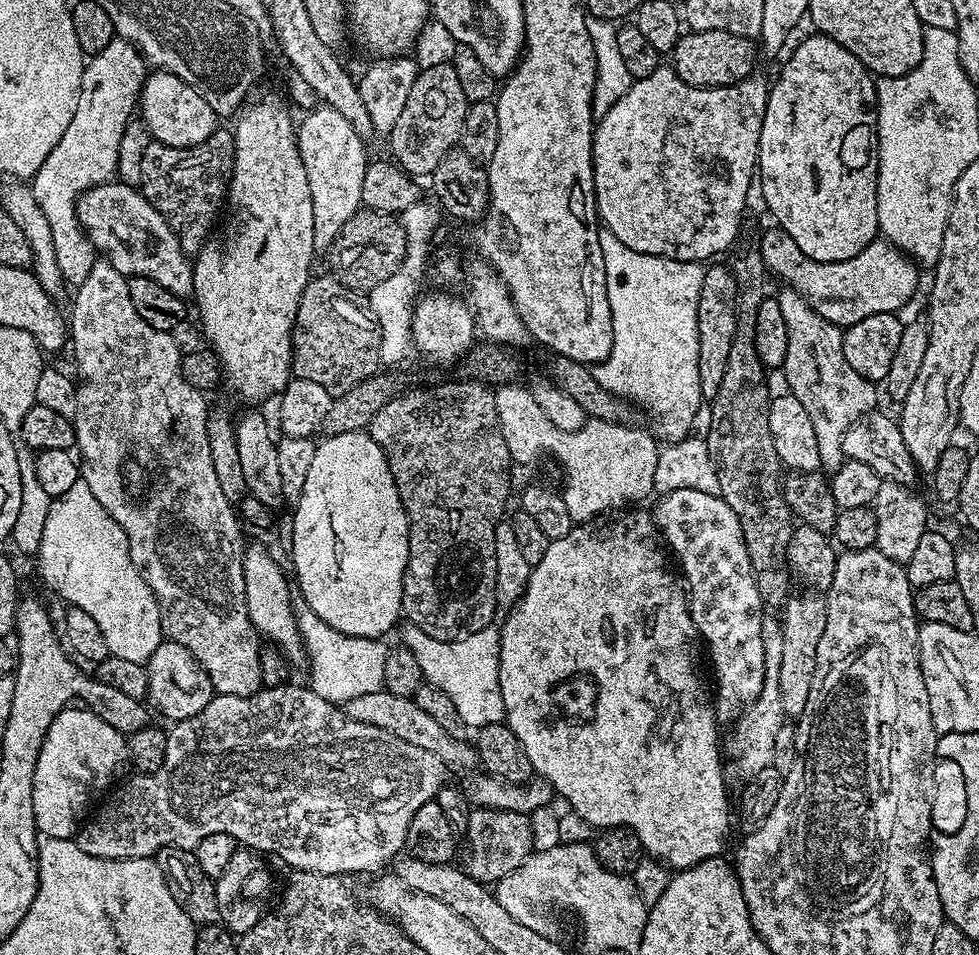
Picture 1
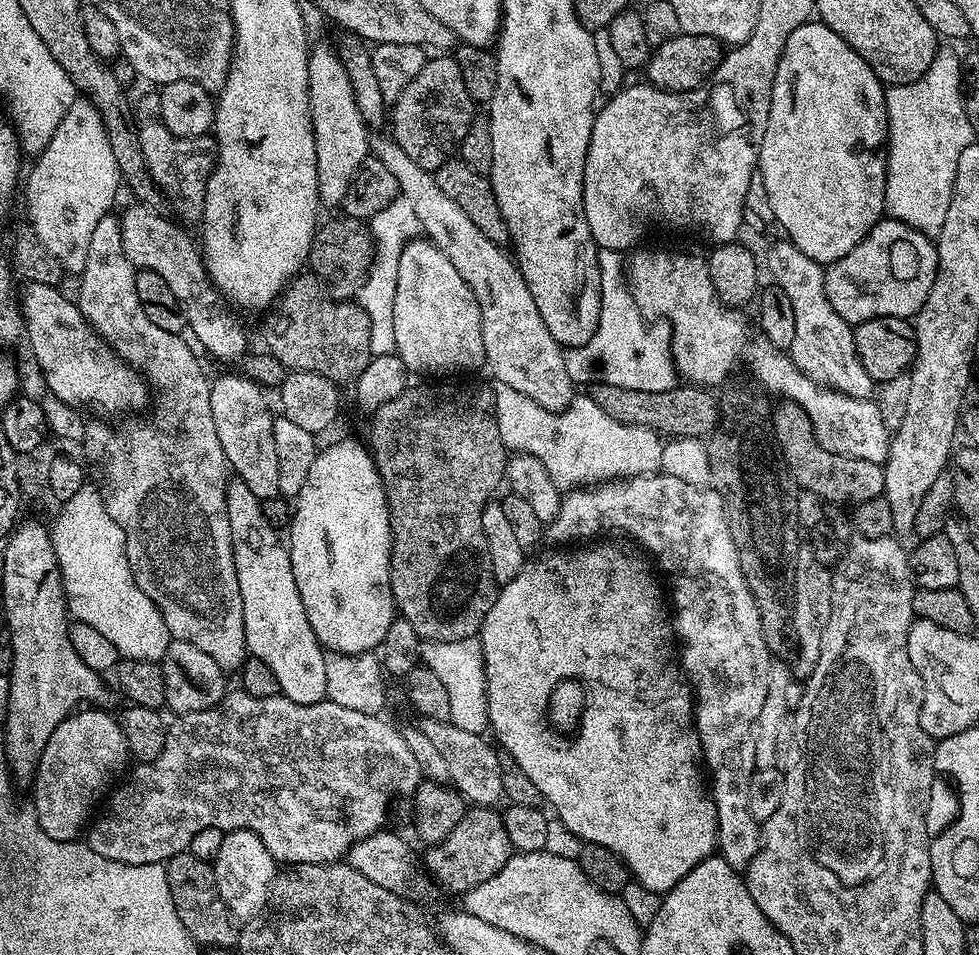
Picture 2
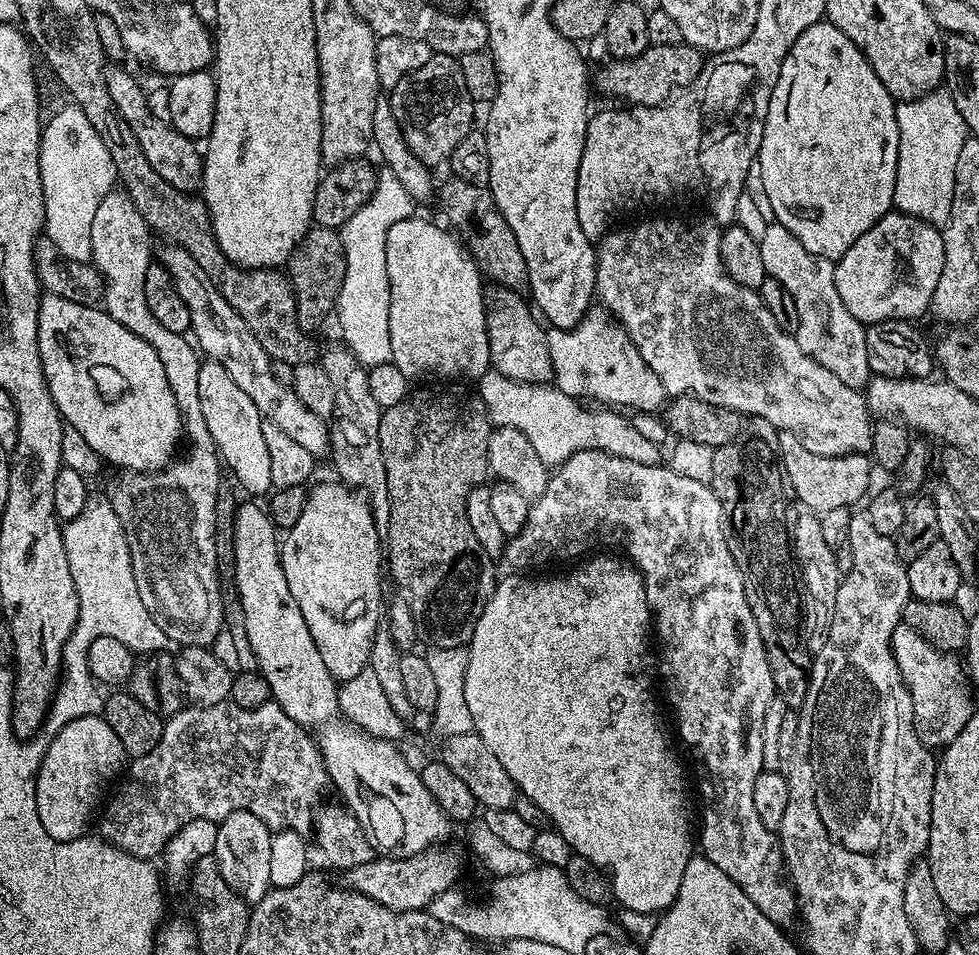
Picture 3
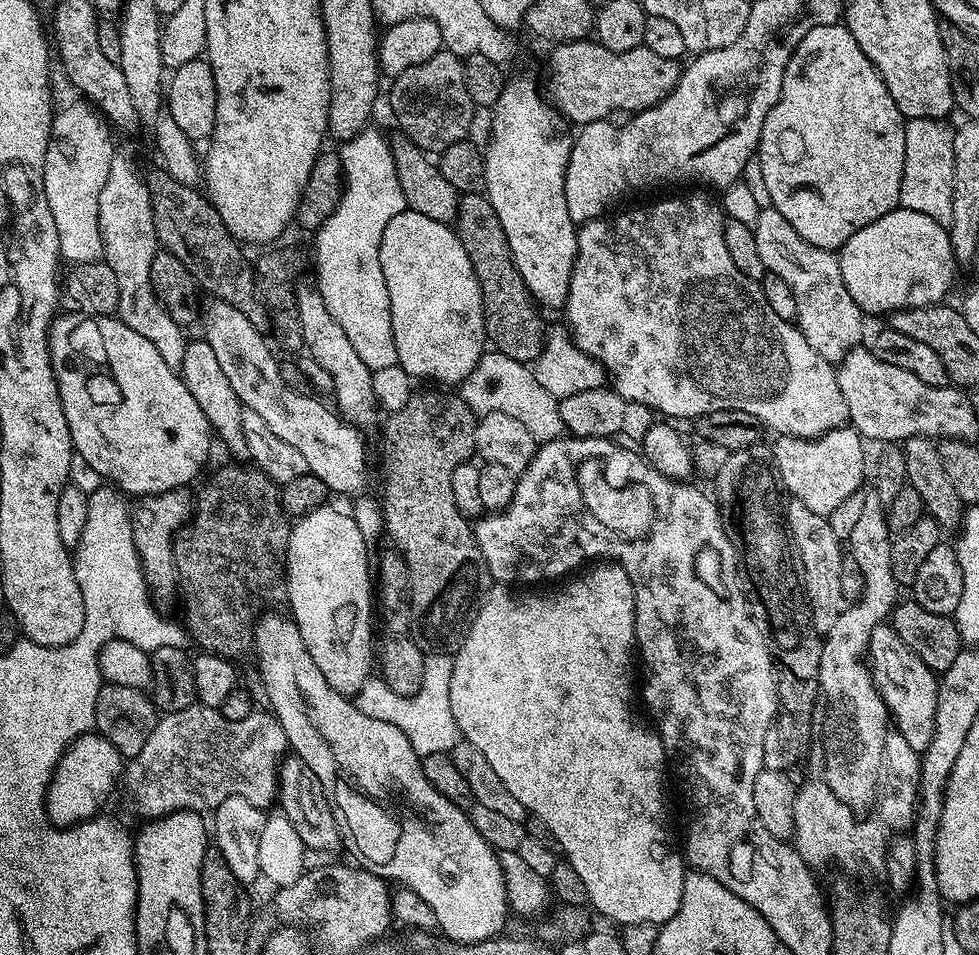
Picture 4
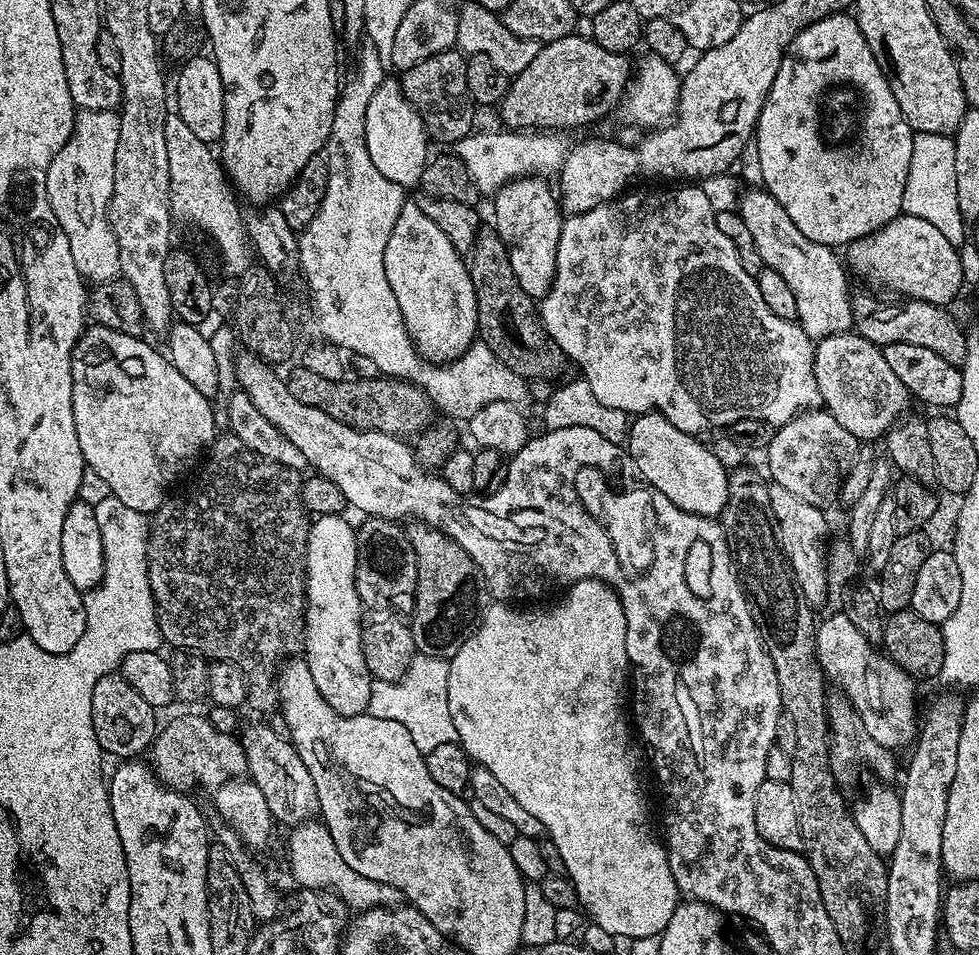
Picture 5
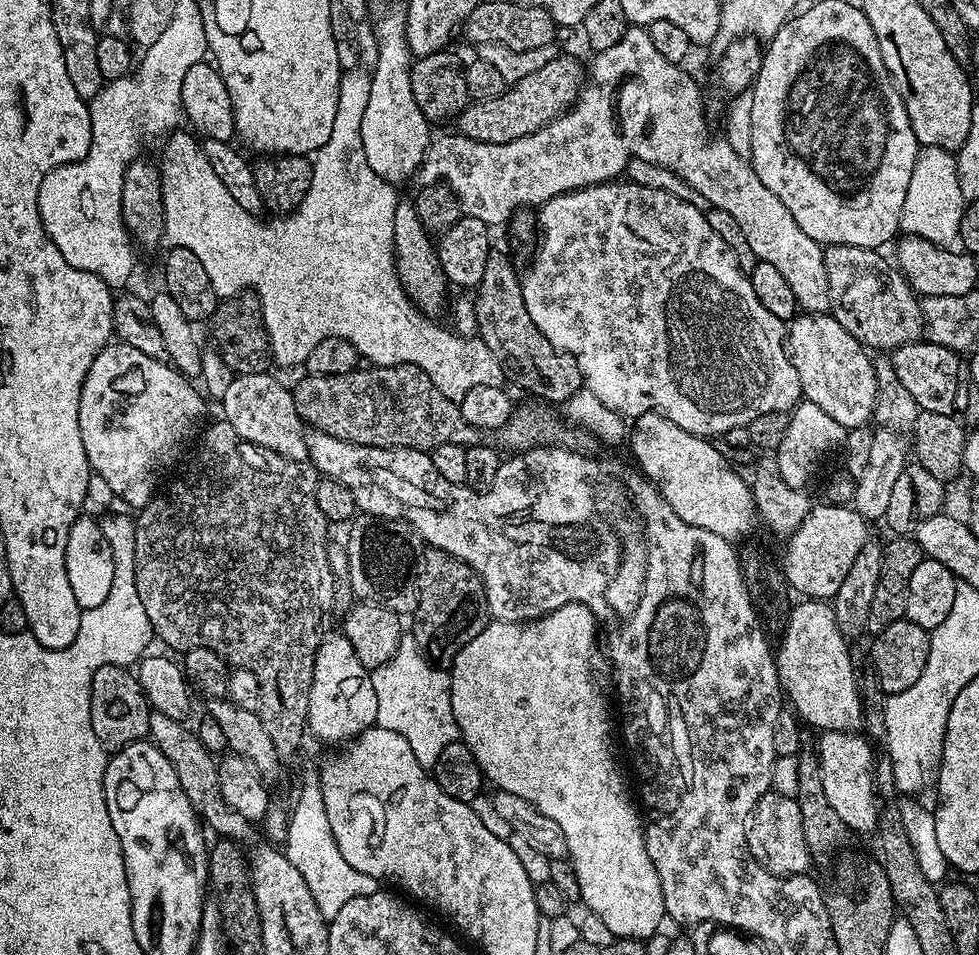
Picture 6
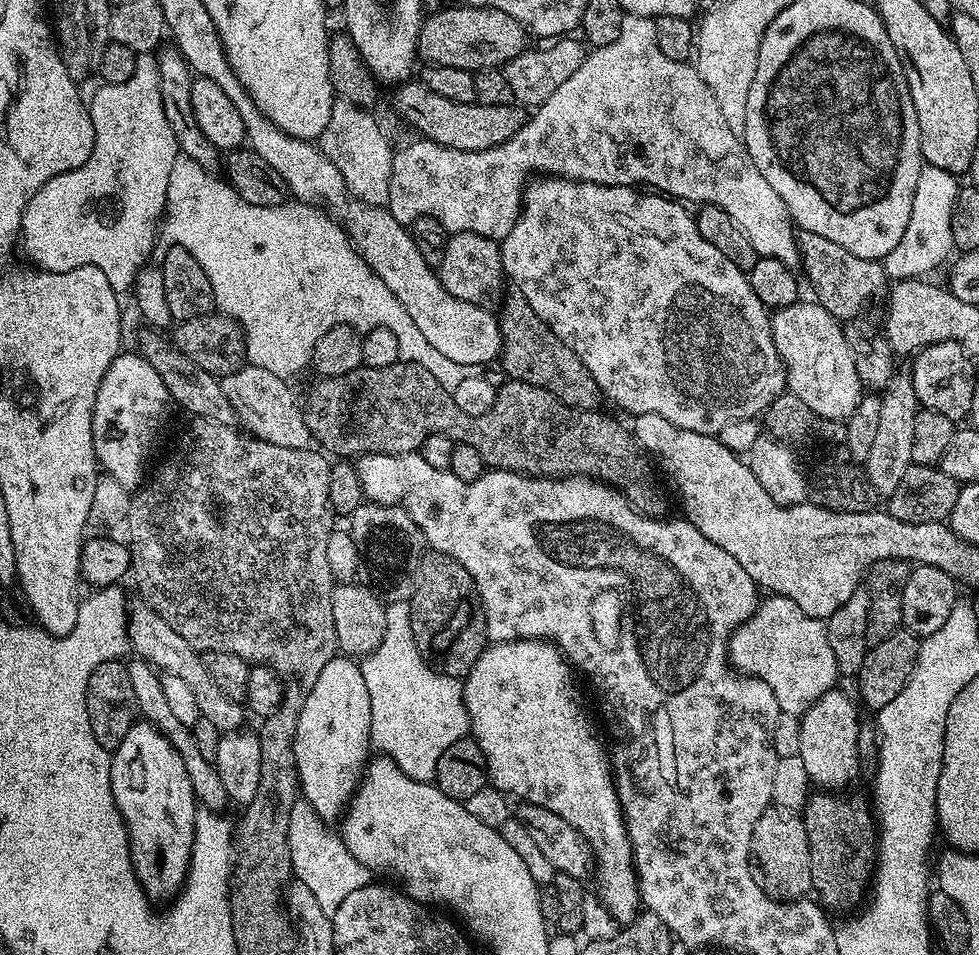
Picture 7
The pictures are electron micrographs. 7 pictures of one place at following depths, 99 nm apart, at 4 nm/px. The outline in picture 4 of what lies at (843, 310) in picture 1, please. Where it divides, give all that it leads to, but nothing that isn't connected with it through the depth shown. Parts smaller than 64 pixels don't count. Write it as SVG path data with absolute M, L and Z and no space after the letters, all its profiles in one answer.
M899 206L890 214L882 214L882 218L870 222L870 226L862 226L862 230L850 234L850 238L838 249L838 255L842 282L846 282L850 298L854 298L861 312L873 312L881 317L907 308L929 308L931 304L941 303L952 288L952 279L958 267L947 227L934 222L934 218L926 214L918 214L918 210L906 210Z

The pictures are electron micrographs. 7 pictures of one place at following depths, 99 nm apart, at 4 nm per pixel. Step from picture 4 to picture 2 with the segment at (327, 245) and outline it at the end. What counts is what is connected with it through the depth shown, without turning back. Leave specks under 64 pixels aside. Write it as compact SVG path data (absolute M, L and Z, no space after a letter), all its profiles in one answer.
M402 198L392 200L388 208L384 208L370 221L370 231L376 249L372 257L372 266L368 270L368 276L364 279L364 285L358 293L358 303L370 318L370 346L373 356L390 355L396 351L394 298L395 287L398 285L399 256L402 254L405 244L414 236L414 233L407 228L407 224L415 225L416 215L410 212L410 202L406 202Z

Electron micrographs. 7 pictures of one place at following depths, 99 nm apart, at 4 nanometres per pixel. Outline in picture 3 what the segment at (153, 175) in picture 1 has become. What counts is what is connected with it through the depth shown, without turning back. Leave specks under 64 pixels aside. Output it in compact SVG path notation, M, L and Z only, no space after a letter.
M112 66L104 73L106 90L110 90L110 98L116 103L118 114L134 130L134 138L138 138L138 146L142 146L142 154L146 154L146 162L170 182L180 192L195 193L201 187L204 178L204 157L197 141L190 136L183 136L173 128L167 119L155 116L147 108L146 92L136 85L136 80L124 66Z

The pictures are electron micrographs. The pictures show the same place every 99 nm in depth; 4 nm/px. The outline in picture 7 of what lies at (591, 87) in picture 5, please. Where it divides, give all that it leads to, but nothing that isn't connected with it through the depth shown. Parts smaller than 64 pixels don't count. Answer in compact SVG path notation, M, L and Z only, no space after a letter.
M423 82L401 83L395 89L396 112L412 128L417 128L419 135L426 140L433 140L454 150L463 152L481 152L490 150L502 142L506 142L523 126L526 112L521 105L481 104L458 102L450 98L442 98L442 94L434 94Z

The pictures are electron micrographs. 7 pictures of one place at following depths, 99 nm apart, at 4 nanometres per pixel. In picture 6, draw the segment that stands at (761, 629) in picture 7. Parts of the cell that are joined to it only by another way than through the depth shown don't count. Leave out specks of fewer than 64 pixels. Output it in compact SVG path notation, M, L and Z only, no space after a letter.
M807 598L799 602L791 605L780 649L777 647L774 652L780 691L805 725L813 724L816 730L830 732L861 729L862 702L848 653L849 641L838 630L831 603Z

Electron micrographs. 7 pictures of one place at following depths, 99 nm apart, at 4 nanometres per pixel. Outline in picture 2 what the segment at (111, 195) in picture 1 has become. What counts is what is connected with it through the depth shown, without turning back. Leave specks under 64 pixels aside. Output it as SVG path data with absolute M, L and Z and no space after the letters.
M143 202L133 203L133 208L128 208L124 216L119 217L120 229L122 230L122 244L130 262L135 264L137 269L145 268L154 270L154 274L161 276L167 284L170 285L170 291L174 293L174 298L184 308L184 313L188 319L188 327L194 330L194 334L202 341L205 353L216 360L239 361L241 357L249 351L248 336L244 333L244 328L240 325L241 317L226 303L220 291L212 284L212 279L208 277L208 271L204 265L204 257L201 249L179 228L181 225L175 219L167 220L160 212L155 212L155 207L149 206Z

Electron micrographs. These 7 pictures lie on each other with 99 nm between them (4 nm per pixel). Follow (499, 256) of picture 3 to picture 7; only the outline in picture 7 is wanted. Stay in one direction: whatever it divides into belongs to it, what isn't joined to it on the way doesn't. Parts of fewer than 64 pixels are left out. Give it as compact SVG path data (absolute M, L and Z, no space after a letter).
M512 286L503 293L504 305L498 311L500 321L500 356L504 360L504 376L510 380L530 382L530 386L542 386L542 390L550 390L554 398L566 402L566 406L577 408L583 412L595 412L601 407L602 393L598 382L594 382L594 374L582 366L578 354L570 350L552 333L550 326L534 314L530 302Z

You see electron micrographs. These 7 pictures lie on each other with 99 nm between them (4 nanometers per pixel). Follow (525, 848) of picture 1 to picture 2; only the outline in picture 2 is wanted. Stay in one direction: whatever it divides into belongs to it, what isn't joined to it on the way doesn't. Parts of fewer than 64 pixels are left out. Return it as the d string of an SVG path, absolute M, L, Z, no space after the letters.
M488 806L469 807L462 822L458 822L458 826L446 834L444 841L431 845L427 851L422 856L427 875L439 887L441 884L446 891L457 894L469 892L478 886L478 882L486 882L486 878L494 878L494 874L498 874L498 870L502 870L502 866L506 866L508 859L514 855L510 838L506 838L503 815Z

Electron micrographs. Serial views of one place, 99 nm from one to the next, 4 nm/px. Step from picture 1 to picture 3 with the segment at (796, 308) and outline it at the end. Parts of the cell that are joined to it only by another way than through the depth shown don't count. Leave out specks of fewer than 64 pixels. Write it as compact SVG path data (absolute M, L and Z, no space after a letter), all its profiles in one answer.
M768 222L763 227L764 233L759 233L758 236L762 250L762 266L766 266L769 276L774 276L778 282L782 282L782 286L786 286L786 290L790 290L790 294L794 294L794 306L798 306L798 330L794 335L798 346L807 356L814 358L814 362L826 366L830 374L835 374L841 382L846 382L846 386L863 389L870 379L865 325L860 324L858 318L850 314L850 310L846 310L846 302L842 302L841 296L838 295L838 286L834 286L835 263L818 254L810 254L810 250L806 250L806 246L802 246L802 242L798 242L798 238L794 238L794 234L786 230L786 226Z

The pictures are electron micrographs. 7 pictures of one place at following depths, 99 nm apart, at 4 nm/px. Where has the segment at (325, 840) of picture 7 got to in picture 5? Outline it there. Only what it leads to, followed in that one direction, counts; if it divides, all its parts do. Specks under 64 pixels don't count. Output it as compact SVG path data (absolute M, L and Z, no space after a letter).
M309 822L303 825L304 832L304 864L300 864L300 840L292 836L288 840L288 868L294 879L300 883L301 889L314 888L339 896L349 909L366 908L399 908L405 903L404 895L394 886L386 886L386 882L374 882L374 878L362 878L358 870L354 870L338 854L338 846L334 846L334 838L330 838L330 830L322 822Z

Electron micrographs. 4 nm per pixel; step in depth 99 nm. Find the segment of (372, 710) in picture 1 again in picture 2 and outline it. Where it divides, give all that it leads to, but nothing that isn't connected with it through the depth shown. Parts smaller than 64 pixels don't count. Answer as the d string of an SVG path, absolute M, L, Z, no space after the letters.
M447 720L419 721L423 734L434 742L450 770L450 781L457 792L472 806L496 806L504 796L504 767L500 765L501 753L484 741L481 734L470 734Z

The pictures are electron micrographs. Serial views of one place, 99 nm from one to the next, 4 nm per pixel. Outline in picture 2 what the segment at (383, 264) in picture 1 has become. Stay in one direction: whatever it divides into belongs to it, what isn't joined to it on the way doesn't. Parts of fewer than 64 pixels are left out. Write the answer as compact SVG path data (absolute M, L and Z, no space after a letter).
M341 215L340 220L328 220L319 225L312 239L307 267L320 277L333 300L351 301L364 285L372 266L374 241L369 225L362 220L353 220Z

